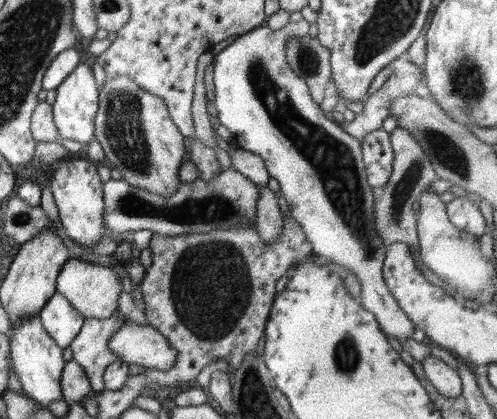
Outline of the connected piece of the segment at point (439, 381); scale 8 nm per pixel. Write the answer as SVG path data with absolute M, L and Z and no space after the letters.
M427 355L422 362L425 376L445 397L458 397L462 393L462 380L457 371L441 358Z

